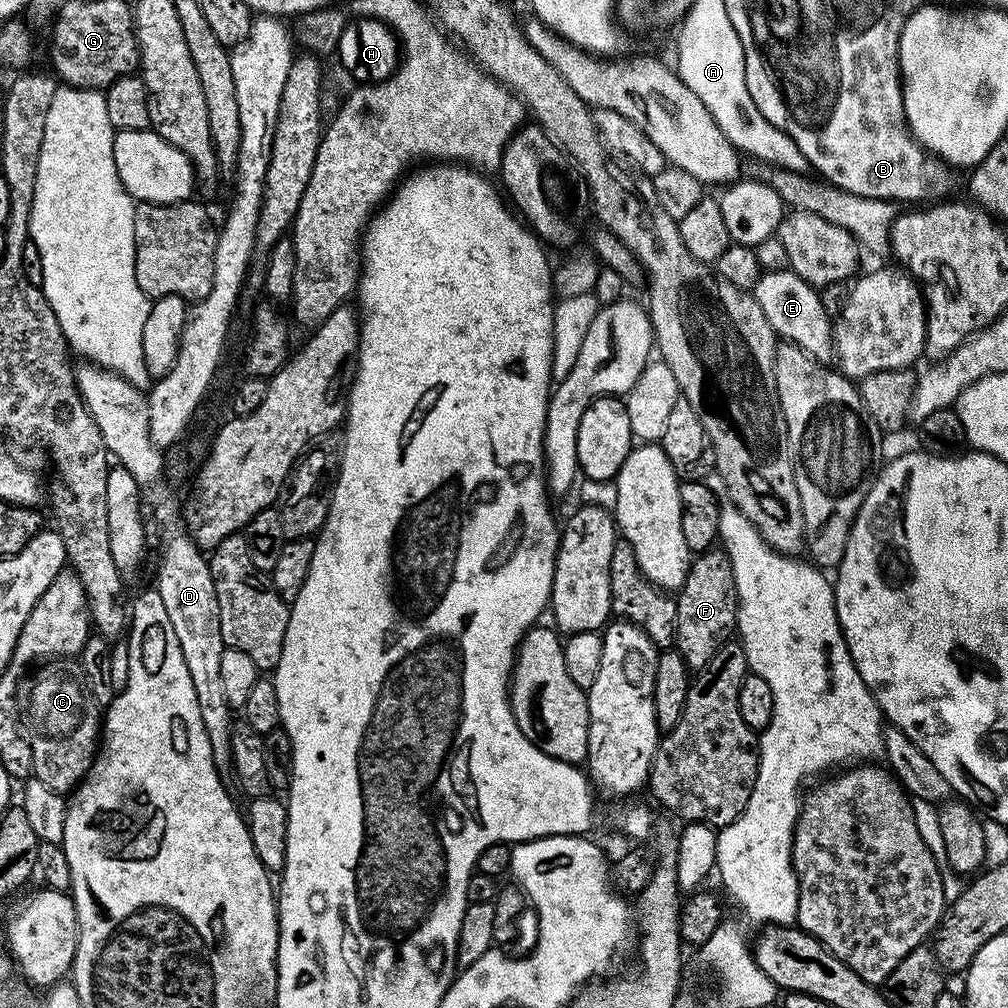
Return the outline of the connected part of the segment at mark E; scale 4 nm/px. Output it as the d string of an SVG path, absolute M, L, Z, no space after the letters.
M764 272L758 278L754 295L766 322L776 331L781 341L796 344L813 360L828 362L833 359L833 317L823 308L821 293L806 283L797 272Z

